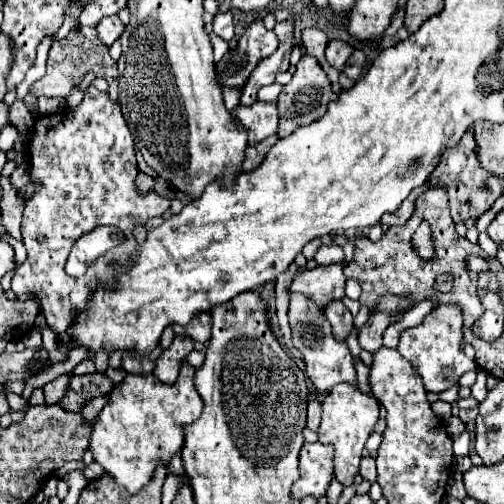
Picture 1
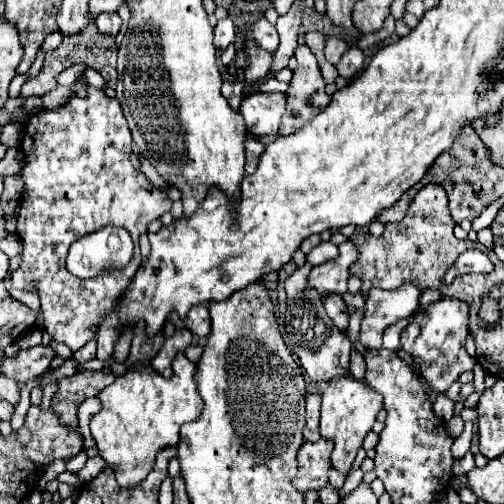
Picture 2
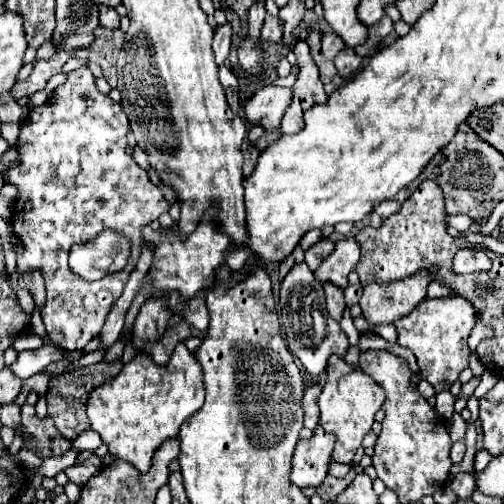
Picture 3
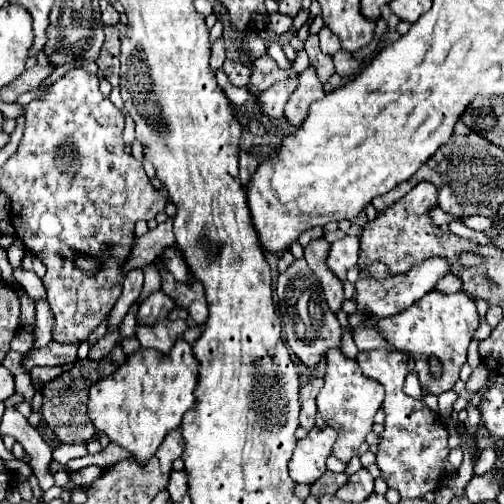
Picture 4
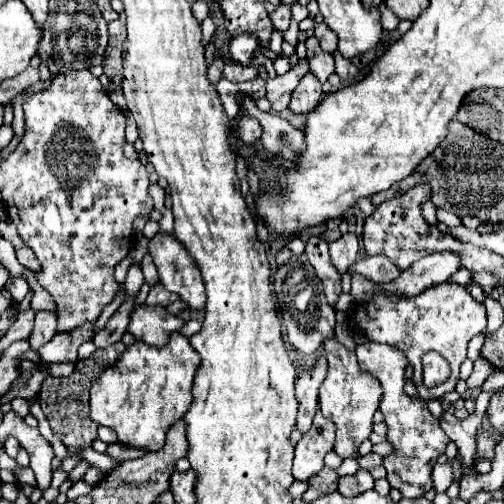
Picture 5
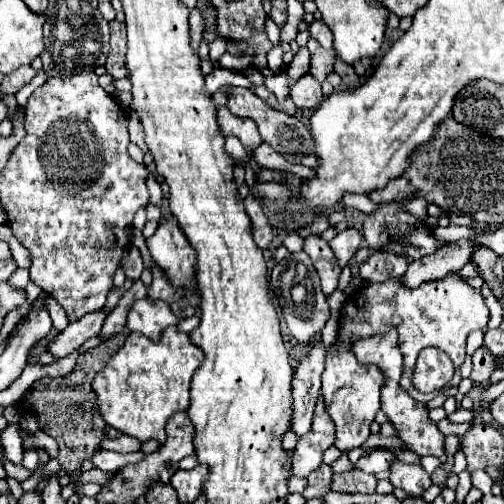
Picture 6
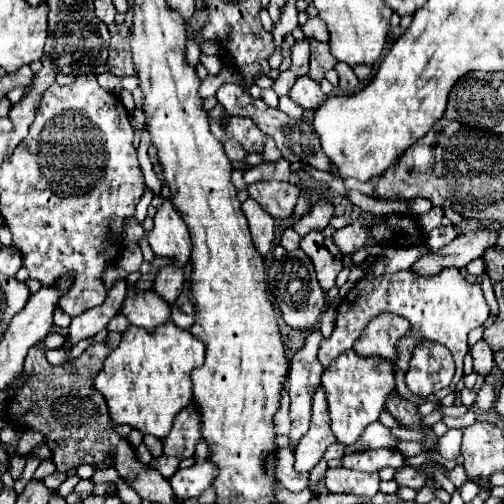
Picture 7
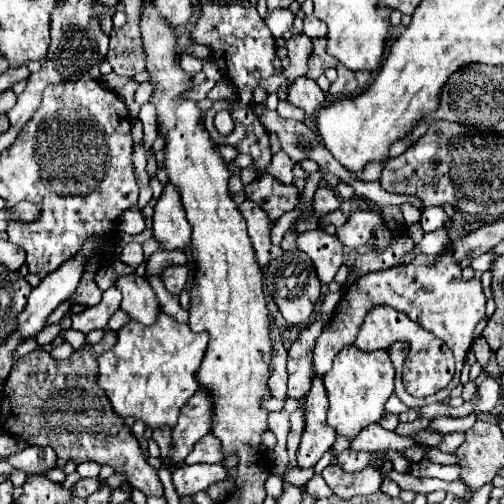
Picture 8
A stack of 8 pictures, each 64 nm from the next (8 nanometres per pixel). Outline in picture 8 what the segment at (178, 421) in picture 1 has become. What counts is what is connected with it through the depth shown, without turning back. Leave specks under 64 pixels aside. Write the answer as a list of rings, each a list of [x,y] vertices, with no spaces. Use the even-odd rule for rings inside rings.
[[[160,314],[152,326],[144,326],[144,324],[130,320],[118,332],[116,346],[112,350],[100,354],[100,358],[98,358],[98,366],[100,366],[98,386],[106,392],[110,404],[112,404],[112,410],[120,418],[142,420],[152,430],[164,428],[164,426],[172,428],[178,420],[180,408],[196,394],[198,380],[196,380],[194,372],[200,368],[200,362],[206,352],[206,344],[208,344],[208,334],[194,334],[188,328],[188,324],[180,324],[168,314]]]

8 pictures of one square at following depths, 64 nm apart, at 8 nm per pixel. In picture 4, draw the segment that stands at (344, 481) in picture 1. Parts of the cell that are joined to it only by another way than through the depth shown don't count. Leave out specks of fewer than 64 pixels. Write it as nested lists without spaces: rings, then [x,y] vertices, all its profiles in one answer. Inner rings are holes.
[[[328,350],[326,358],[326,376],[324,388],[318,394],[318,412],[322,420],[338,432],[338,440],[334,444],[334,456],[342,462],[350,462],[356,456],[360,444],[366,440],[366,434],[372,430],[374,414],[380,410],[384,402],[384,386],[372,378],[366,378],[360,372],[356,360],[350,360],[342,354],[342,350]]]

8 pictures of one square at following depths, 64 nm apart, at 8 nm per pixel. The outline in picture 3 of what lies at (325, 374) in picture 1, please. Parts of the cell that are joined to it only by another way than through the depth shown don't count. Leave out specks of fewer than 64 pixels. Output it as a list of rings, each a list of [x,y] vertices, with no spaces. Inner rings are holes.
[[[296,264],[288,276],[282,280],[282,288],[280,288],[280,304],[278,304],[278,316],[280,322],[284,324],[284,332],[288,338],[288,348],[290,352],[304,364],[306,372],[312,374],[314,378],[326,374],[328,368],[328,360],[332,354],[344,358],[348,352],[348,338],[342,332],[340,324],[336,320],[332,320],[326,312],[326,302],[324,302],[324,292],[320,282],[314,278],[312,270],[308,270],[308,266]],[[324,324],[324,334],[318,332],[318,328]]]

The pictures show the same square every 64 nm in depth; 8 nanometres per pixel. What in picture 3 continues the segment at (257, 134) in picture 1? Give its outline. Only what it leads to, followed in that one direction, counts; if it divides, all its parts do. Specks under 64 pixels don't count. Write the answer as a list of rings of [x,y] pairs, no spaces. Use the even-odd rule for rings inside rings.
[[[260,88],[252,98],[244,102],[246,120],[252,126],[262,126],[264,130],[274,130],[280,126],[280,120],[290,104],[292,90],[290,88]]]

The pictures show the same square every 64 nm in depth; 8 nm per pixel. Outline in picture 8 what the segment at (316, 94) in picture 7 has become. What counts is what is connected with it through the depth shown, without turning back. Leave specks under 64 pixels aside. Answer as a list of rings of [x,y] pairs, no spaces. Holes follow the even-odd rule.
[[[310,78],[296,80],[288,90],[288,100],[302,108],[306,114],[316,114],[326,104],[326,94],[320,90],[320,86]]]

